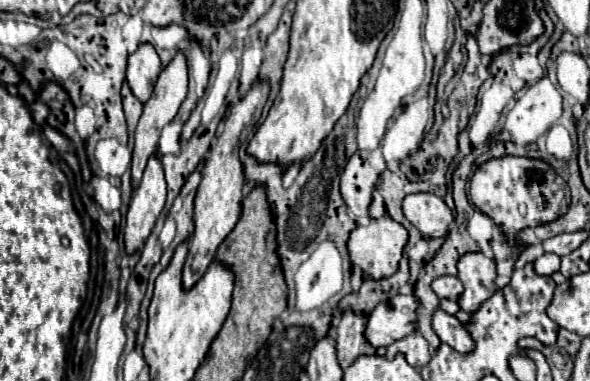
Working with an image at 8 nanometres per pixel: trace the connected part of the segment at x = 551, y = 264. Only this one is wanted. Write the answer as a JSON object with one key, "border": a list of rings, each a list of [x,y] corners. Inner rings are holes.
{"border":[[[544,253],[542,257],[538,257],[534,261],[534,269],[540,275],[552,275],[554,271],[560,269],[560,255],[556,255],[556,253]]]}

